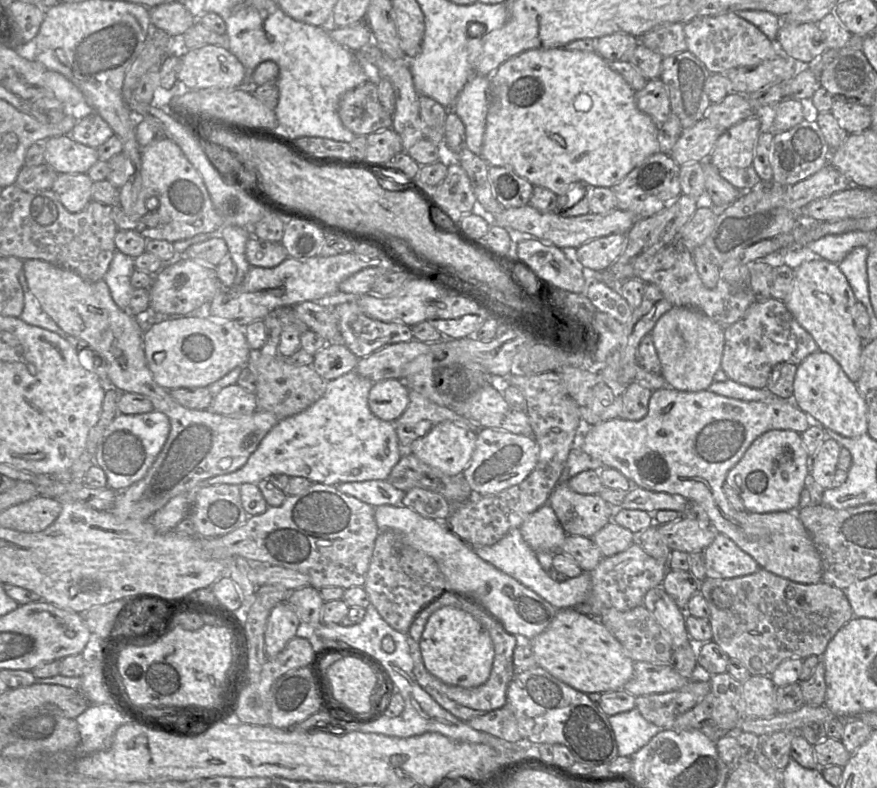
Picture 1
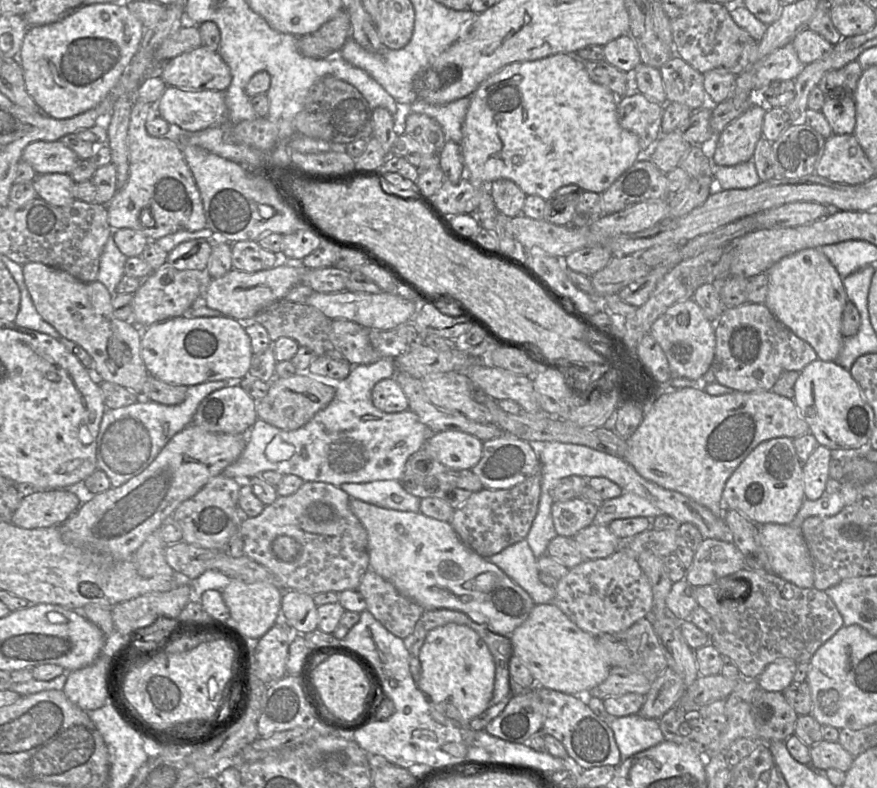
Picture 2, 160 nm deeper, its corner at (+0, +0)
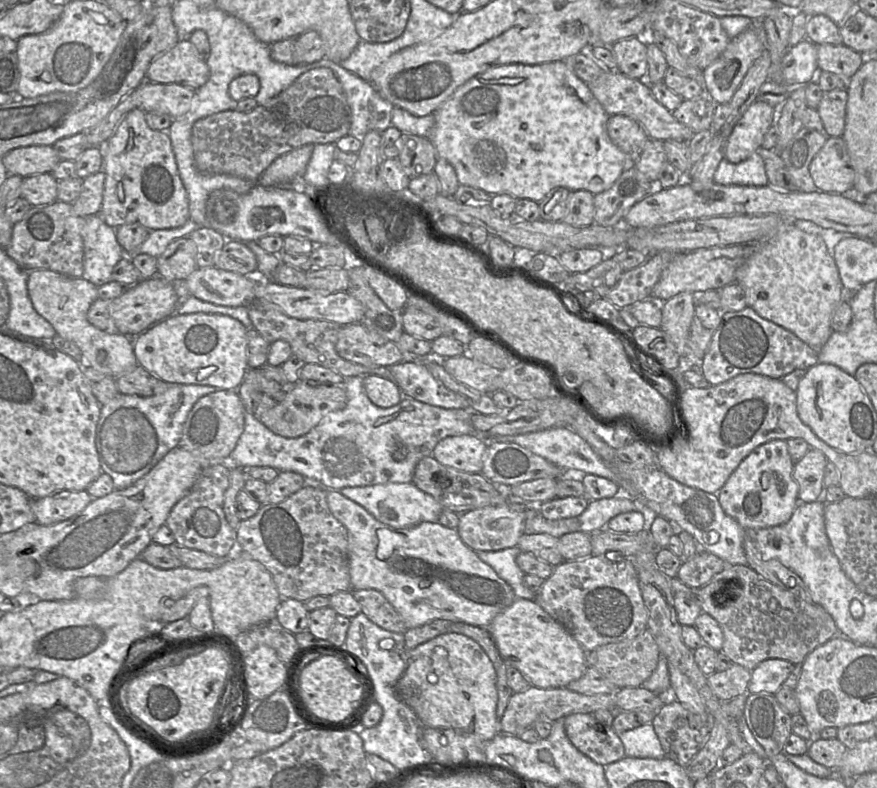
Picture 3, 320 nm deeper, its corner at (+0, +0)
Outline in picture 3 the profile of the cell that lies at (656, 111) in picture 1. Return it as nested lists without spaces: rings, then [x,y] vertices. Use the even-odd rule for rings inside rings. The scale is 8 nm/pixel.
[[[610,116],[607,132],[611,141],[625,154],[624,171],[632,168],[639,160],[649,139],[644,128],[635,120],[623,116]]]

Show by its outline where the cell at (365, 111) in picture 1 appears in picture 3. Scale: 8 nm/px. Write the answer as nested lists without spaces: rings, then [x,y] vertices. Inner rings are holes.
[[[329,68],[312,69],[301,75],[294,83],[274,98],[269,99],[265,104],[257,106],[249,113],[229,110],[213,114],[195,122],[192,128],[192,146],[197,170],[205,175],[226,174],[239,177],[251,182],[258,182],[263,172],[280,156],[300,148],[307,144],[328,144],[336,143],[339,139],[349,135],[352,120],[352,110],[346,98],[342,85],[334,72]]]

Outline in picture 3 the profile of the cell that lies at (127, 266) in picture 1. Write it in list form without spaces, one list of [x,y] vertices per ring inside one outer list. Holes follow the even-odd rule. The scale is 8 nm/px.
[[[100,215],[86,218],[82,229],[84,242],[84,272],[82,278],[99,287],[112,281],[112,271],[116,264],[127,256],[118,243],[115,228],[107,225]]]

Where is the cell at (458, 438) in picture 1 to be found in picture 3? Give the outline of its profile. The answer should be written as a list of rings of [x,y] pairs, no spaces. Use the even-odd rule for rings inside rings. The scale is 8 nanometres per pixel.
[[[481,435],[448,436],[435,446],[432,456],[441,464],[467,473],[481,473],[488,441]]]

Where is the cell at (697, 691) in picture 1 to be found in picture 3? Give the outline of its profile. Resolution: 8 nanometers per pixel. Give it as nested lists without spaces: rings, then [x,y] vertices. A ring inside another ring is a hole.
[[[733,664],[726,671],[707,676],[707,683],[713,694],[724,702],[746,694],[750,679],[751,671],[741,665]]]

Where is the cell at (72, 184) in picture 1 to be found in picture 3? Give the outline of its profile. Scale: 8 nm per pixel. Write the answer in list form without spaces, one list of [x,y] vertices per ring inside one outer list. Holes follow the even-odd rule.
[[[51,173],[35,174],[23,178],[20,194],[31,206],[47,205],[58,201],[57,185]]]

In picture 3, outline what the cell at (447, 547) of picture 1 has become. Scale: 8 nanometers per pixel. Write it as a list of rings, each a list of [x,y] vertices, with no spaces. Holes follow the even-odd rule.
[[[336,490],[327,491],[327,503],[333,516],[347,530],[350,591],[379,591],[403,618],[407,629],[417,628],[434,620],[464,622],[487,628],[500,612],[516,600],[509,584],[462,541],[456,529],[443,527],[438,522],[423,522],[413,527],[395,529],[379,522],[365,508]]]

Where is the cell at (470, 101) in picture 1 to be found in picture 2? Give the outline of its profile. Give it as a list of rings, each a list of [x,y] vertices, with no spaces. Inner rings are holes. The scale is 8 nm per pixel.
[[[464,97],[444,105],[432,105],[417,99],[409,106],[410,112],[433,118],[442,128],[446,141],[460,144],[462,126],[470,105],[470,97]]]

